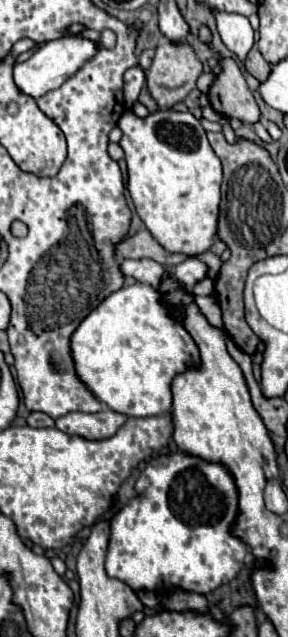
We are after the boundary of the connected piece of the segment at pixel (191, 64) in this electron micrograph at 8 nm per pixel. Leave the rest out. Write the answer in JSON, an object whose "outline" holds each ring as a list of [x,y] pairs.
{"outline":[[[165,41],[165,43],[161,43],[155,49],[153,65],[147,71],[147,87],[149,87],[149,93],[153,95],[153,99],[157,101],[157,105],[161,109],[173,107],[175,103],[183,101],[187,97],[187,93],[195,87],[195,81],[201,75],[201,71],[203,71],[203,65],[201,65],[201,61],[197,59],[193,47],[187,41],[181,41],[181,43]]]}

